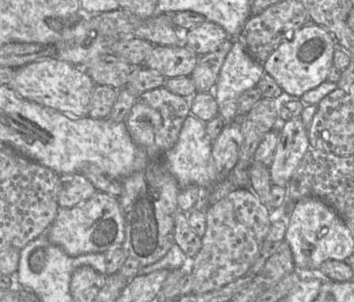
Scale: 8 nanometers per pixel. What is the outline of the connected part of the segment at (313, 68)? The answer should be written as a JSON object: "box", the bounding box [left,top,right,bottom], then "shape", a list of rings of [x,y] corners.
{"box":[262,22,336,98],"shape":[[[309,22],[282,42],[262,62],[264,71],[276,81],[286,98],[300,98],[327,80],[329,70],[333,67],[335,45],[336,39],[328,30]]]}

